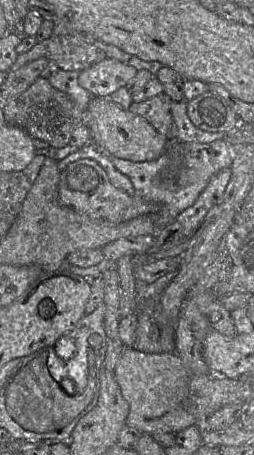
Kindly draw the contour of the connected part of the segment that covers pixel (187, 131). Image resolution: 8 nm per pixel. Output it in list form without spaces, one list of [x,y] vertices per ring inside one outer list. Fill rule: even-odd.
[[[186,100],[172,102],[171,114],[174,126],[169,140],[176,140],[181,143],[210,143],[218,139],[225,139],[227,136],[227,133],[224,132],[209,132],[196,127],[187,114]]]

